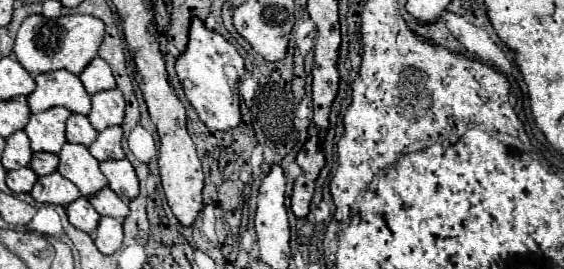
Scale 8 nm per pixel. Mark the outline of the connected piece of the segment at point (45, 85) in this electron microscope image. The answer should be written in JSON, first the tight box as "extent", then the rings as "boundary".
{"extent":[27,69,91,115],"boundary":[[[59,69],[51,73],[39,73],[35,77],[35,91],[27,97],[29,109],[33,113],[45,111],[49,107],[61,105],[71,113],[87,115],[91,111],[91,97],[87,95],[83,83],[77,75]]]}

